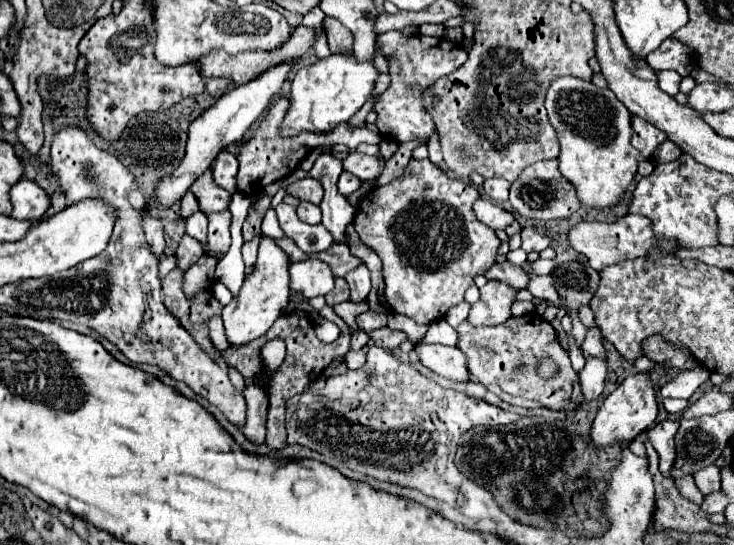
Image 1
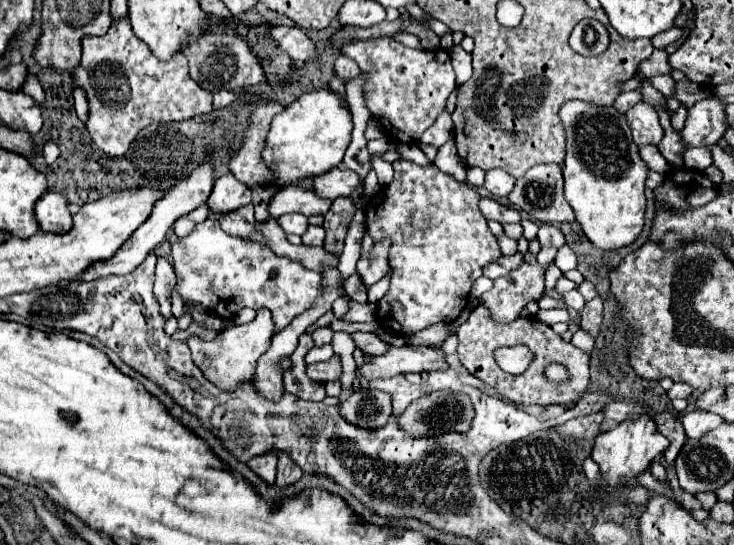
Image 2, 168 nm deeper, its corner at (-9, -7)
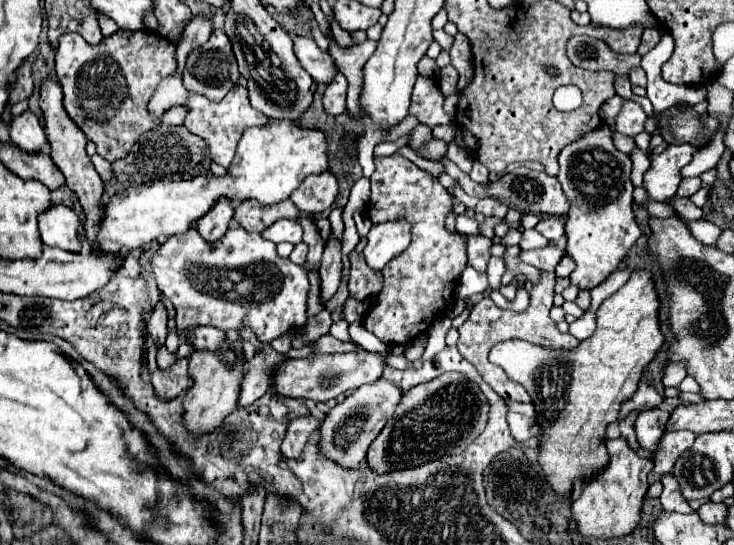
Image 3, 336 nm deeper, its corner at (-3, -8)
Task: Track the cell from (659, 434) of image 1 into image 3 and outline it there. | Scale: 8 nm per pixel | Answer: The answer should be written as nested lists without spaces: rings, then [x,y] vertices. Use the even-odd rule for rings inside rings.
[[[652,408],[638,414],[638,420],[634,422],[634,426],[636,426],[638,442],[644,450],[650,450],[650,452],[656,450],[656,444],[664,436],[668,418],[670,418],[670,412],[662,408]]]

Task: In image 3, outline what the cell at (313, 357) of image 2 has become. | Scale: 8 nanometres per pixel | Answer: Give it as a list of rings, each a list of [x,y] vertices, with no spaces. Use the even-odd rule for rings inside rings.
[[[240,330],[240,334],[250,340],[256,346],[262,346],[264,352],[258,352],[250,364],[248,364],[248,372],[240,384],[240,396],[238,396],[238,406],[240,408],[248,408],[254,400],[258,400],[262,394],[270,392],[270,376],[272,370],[282,364],[286,358],[278,352],[274,352],[274,348],[270,344],[262,344],[260,340],[256,340],[256,336],[250,334],[250,330]]]

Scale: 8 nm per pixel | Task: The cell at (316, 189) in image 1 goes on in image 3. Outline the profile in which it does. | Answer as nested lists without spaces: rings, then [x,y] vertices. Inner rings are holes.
[[[244,200],[234,208],[234,220],[246,232],[262,232],[280,218],[296,220],[298,216],[308,216],[308,214],[300,212],[290,200],[278,202],[274,206],[262,206],[256,200]]]

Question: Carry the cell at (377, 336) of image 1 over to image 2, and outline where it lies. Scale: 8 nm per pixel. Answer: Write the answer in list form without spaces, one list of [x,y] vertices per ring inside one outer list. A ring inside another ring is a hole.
[[[354,333],[352,335],[354,343],[366,353],[366,355],[384,355],[384,351],[388,351],[388,347],[392,347],[390,343],[382,341],[378,335],[374,333]]]

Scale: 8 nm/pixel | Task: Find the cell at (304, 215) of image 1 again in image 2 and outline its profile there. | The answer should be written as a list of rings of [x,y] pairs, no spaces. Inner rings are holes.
[[[310,225],[306,233],[302,235],[304,245],[324,245],[324,227],[322,225]]]

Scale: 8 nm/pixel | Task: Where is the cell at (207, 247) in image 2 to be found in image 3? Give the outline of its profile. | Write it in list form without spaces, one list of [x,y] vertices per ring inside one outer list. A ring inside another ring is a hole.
[[[240,226],[228,228],[222,240],[208,244],[196,228],[184,234],[170,236],[152,256],[152,274],[158,288],[168,296],[176,310],[178,330],[194,324],[212,324],[222,330],[250,328],[260,342],[274,338],[306,324],[310,282],[302,266],[280,258],[276,244],[264,240],[256,232],[246,232]],[[254,262],[254,282],[222,282],[214,276],[228,270],[244,270]]]

